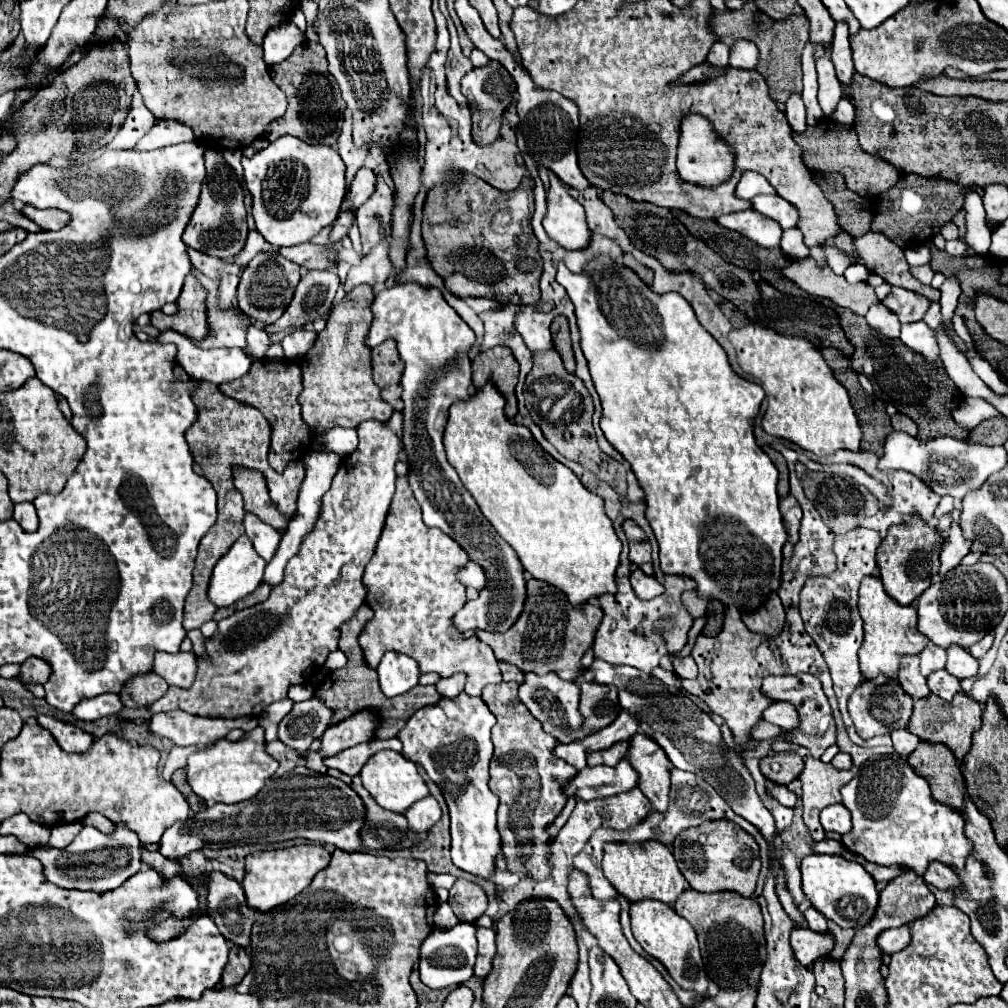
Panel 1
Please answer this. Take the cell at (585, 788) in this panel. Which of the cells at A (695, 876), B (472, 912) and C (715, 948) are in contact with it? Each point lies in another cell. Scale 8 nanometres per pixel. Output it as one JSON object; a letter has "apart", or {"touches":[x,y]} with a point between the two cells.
{"A":"apart","B":"apart","C":"apart"}

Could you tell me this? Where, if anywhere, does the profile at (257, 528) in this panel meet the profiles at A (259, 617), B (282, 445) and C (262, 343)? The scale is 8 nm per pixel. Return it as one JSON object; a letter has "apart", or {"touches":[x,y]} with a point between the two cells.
{"A":"apart","B":"apart","C":"apart"}

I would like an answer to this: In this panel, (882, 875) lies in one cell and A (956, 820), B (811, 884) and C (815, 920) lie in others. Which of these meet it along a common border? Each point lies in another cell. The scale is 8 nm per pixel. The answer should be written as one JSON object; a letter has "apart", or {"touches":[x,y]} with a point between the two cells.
{"A":{"touches":[877,863]},"B":{"touches":[862,867]},"C":"apart"}

